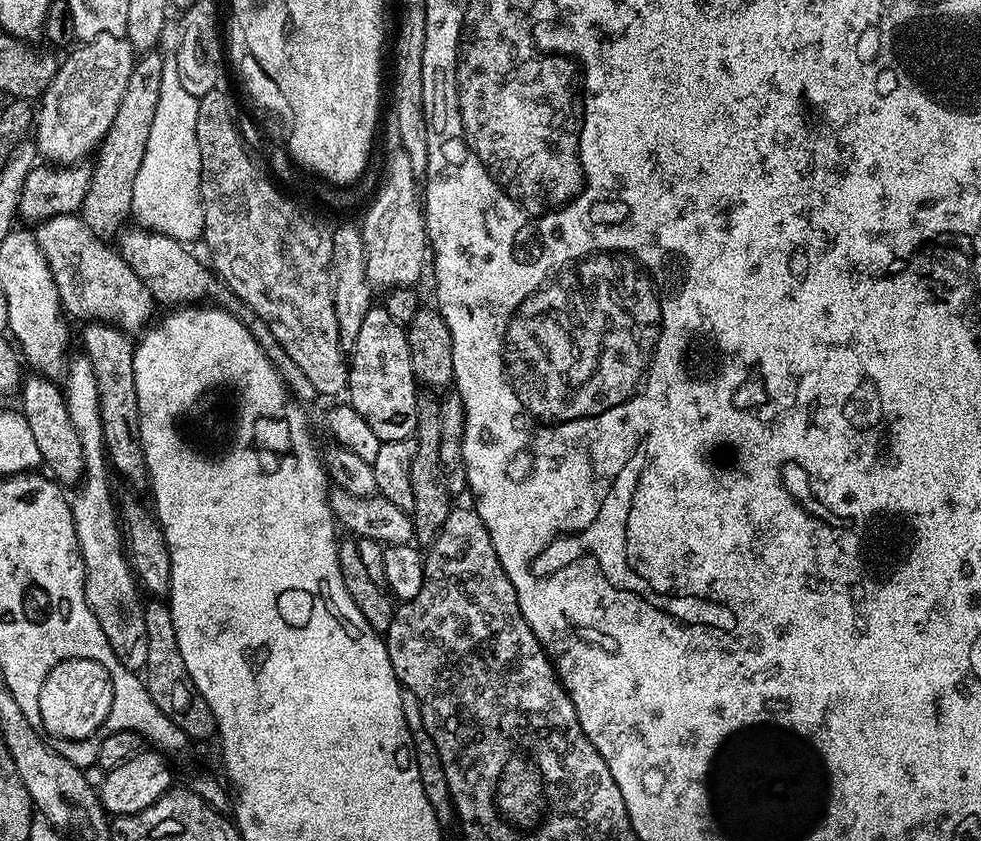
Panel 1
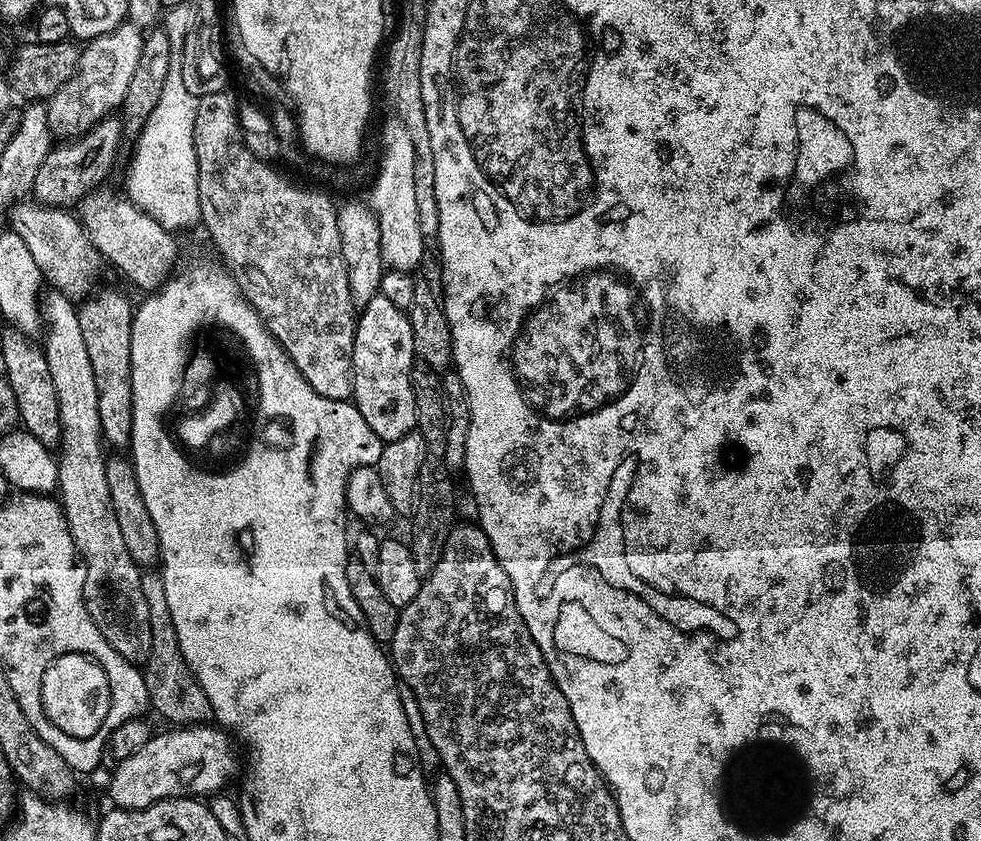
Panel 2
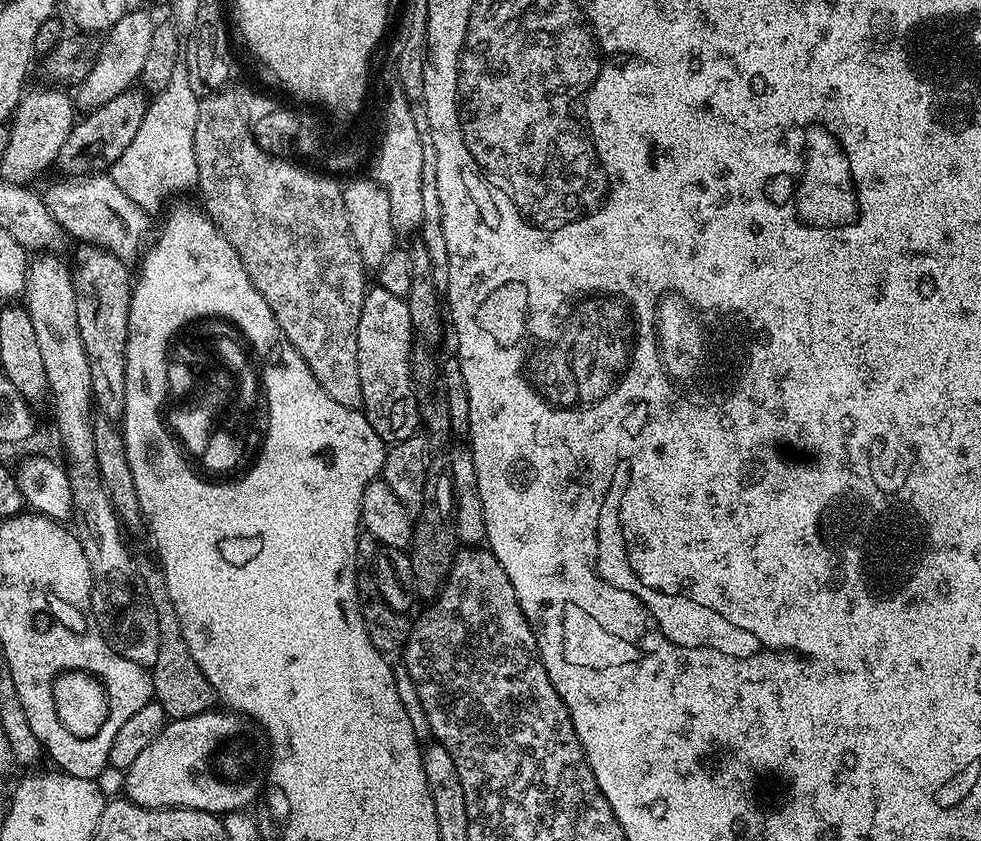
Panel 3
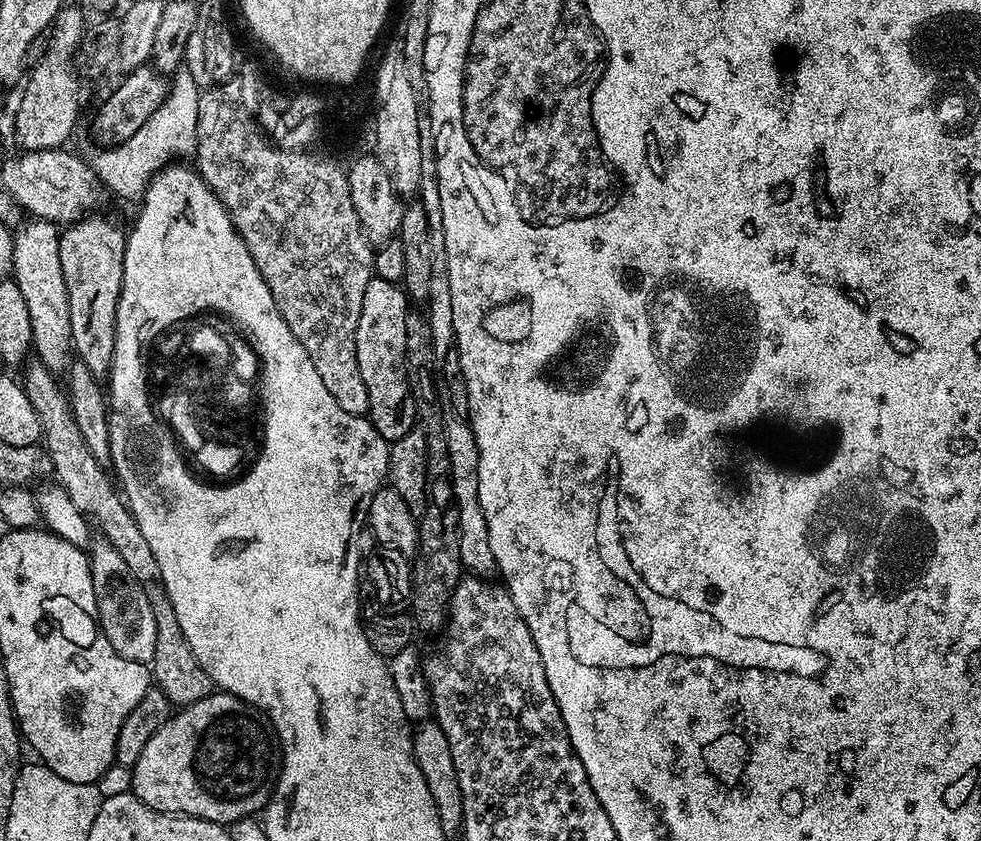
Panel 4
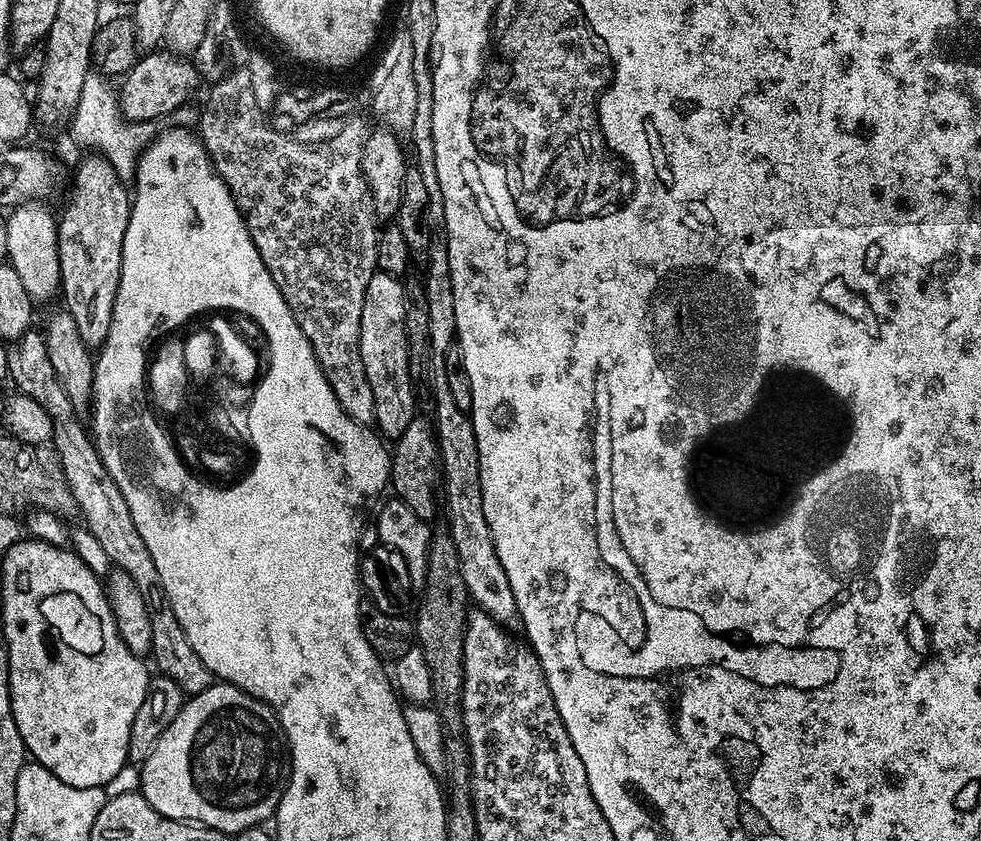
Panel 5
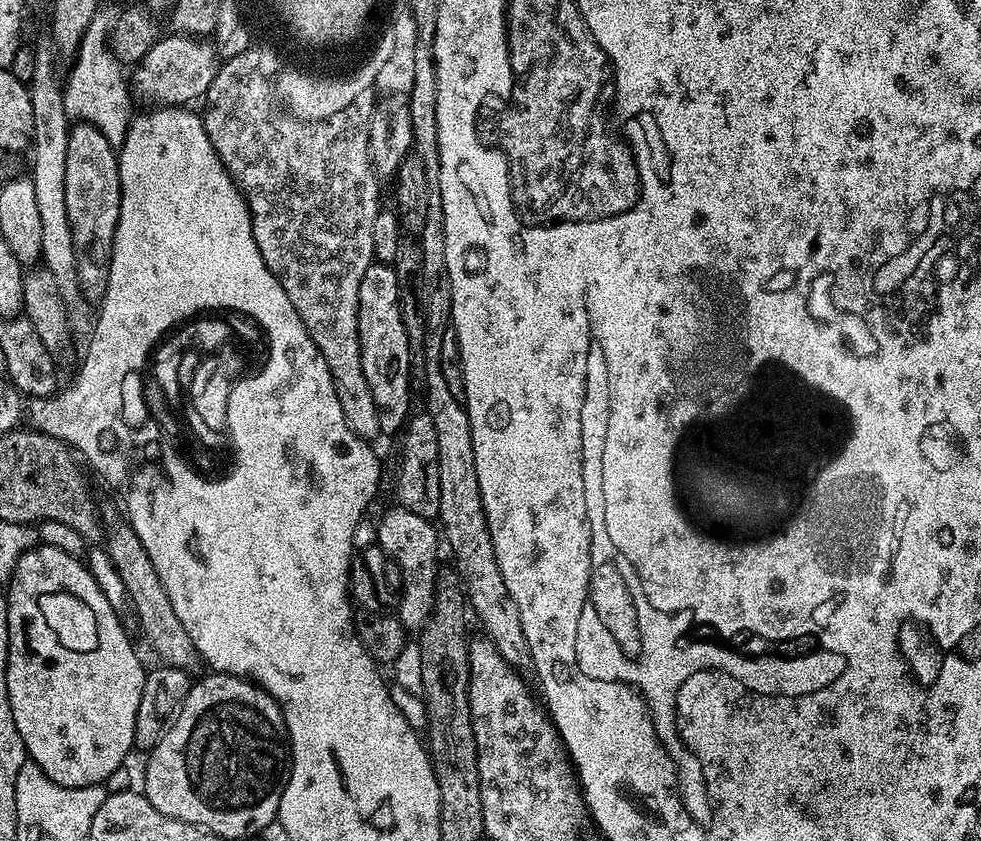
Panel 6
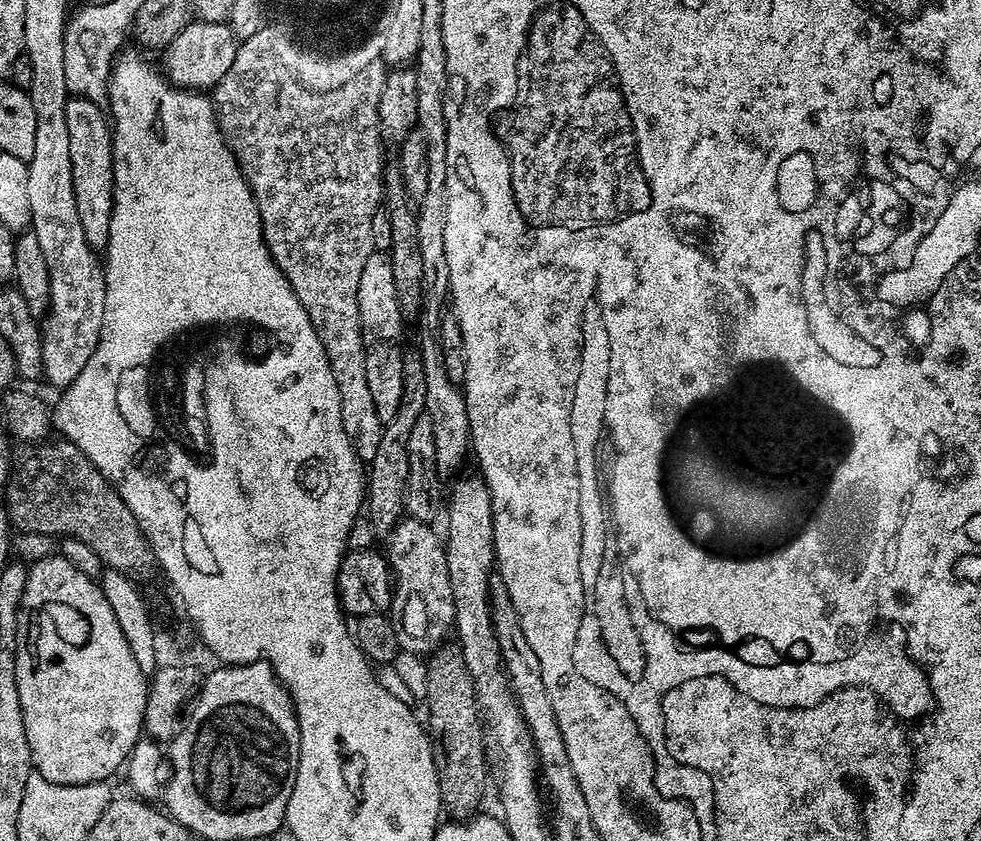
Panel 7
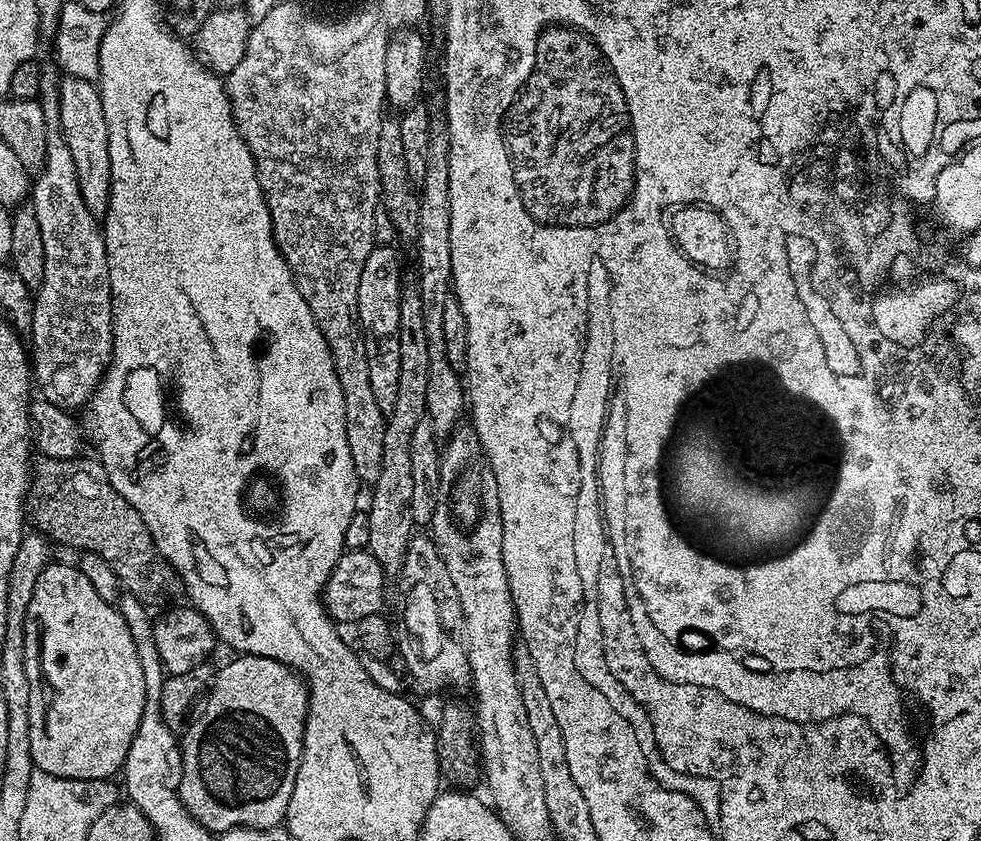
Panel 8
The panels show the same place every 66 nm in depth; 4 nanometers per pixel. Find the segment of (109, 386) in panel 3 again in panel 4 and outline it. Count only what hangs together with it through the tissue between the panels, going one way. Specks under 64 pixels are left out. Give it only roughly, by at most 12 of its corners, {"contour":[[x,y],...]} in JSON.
{"contour":[[89,214],[60,233],[79,363],[112,371],[125,229]]}

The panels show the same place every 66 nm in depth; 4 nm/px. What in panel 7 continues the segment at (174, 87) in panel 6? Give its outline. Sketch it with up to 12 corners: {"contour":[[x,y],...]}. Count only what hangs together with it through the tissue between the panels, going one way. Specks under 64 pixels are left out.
{"contour":[[193,19],[163,49],[169,84],[212,90],[238,41],[224,22]]}

